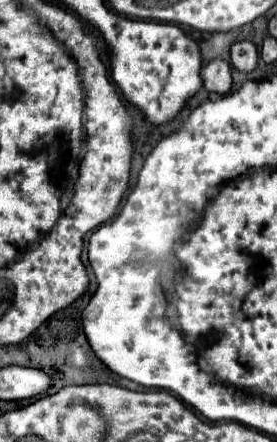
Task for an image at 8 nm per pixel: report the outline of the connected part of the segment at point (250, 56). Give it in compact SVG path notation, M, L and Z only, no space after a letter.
M239 41L231 47L231 63L243 73L251 73L257 67L257 59L257 47L251 41Z

